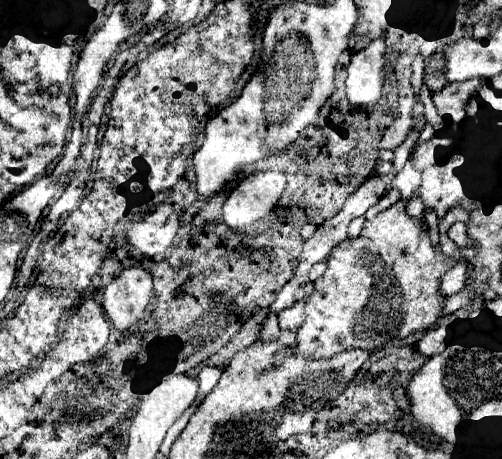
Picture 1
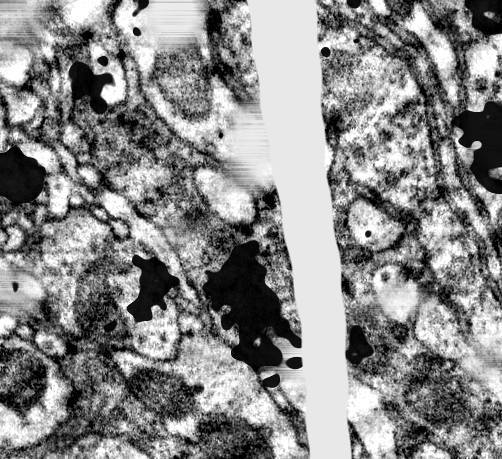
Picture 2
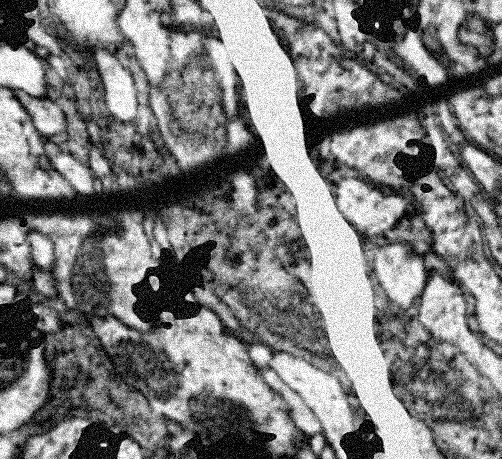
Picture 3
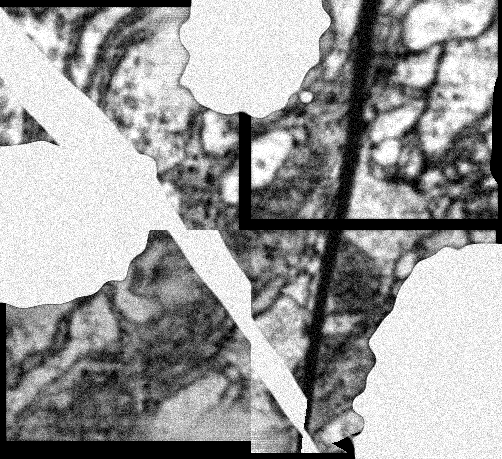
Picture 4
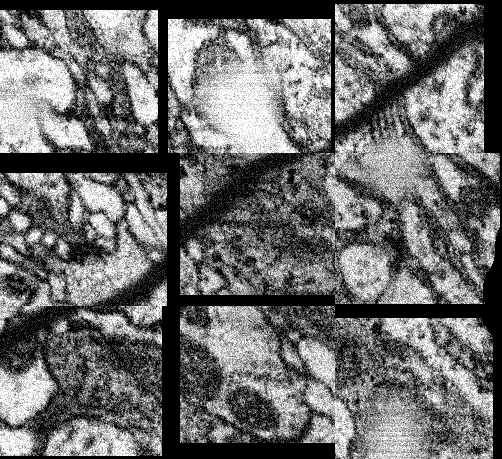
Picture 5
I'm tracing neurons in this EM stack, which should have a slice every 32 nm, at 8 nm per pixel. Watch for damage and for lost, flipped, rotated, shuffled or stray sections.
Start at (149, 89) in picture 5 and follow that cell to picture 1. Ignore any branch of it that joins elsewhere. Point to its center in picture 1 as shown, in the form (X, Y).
(365, 75)

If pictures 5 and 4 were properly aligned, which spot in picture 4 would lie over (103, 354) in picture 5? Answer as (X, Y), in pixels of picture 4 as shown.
(355, 348)

